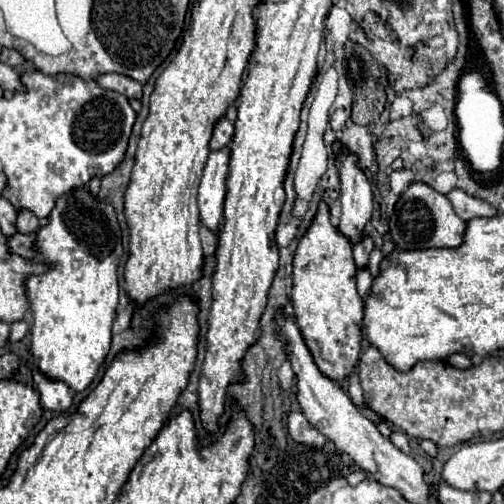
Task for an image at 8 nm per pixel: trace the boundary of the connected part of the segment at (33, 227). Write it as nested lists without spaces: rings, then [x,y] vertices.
[[[25,208],[19,210],[19,216],[17,216],[17,230],[19,230],[21,234],[37,232],[39,226],[41,226],[41,222],[39,222],[39,218],[37,218],[31,210],[25,210]]]

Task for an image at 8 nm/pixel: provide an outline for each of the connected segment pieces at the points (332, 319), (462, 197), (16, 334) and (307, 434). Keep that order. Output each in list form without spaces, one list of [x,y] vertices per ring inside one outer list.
[[[319,202],[319,210],[297,244],[293,258],[293,308],[297,326],[315,358],[319,370],[333,378],[347,378],[357,366],[361,352],[363,298],[355,288],[357,266],[351,254],[351,242],[329,220],[329,206]]]
[[[459,188],[451,190],[451,192],[447,194],[447,200],[451,202],[455,214],[457,214],[461,220],[465,220],[465,222],[469,222],[471,218],[495,216],[495,214],[497,214],[497,210],[493,210],[487,202],[481,202],[479,198],[473,198],[473,196],[465,194],[465,192],[459,190]]]
[[[25,320],[13,322],[11,324],[11,334],[9,334],[9,342],[19,342],[29,334],[29,324]]]
[[[289,412],[287,432],[295,442],[301,442],[307,446],[323,446],[325,444],[325,436],[321,432],[317,432],[301,412]]]

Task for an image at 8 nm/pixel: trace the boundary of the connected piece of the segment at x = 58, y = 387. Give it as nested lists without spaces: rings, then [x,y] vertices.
[[[33,368],[33,378],[35,378],[35,386],[39,390],[41,396],[41,404],[47,410],[53,412],[65,412],[71,408],[73,404],[73,396],[69,392],[69,386],[65,386],[65,382],[55,382],[49,380],[47,376],[43,376],[37,368]]]

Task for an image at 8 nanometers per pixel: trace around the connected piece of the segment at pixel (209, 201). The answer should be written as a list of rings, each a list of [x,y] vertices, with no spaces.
[[[221,148],[209,154],[203,178],[199,184],[199,212],[201,224],[217,232],[223,222],[223,200],[225,200],[225,178],[229,172],[229,148]]]

